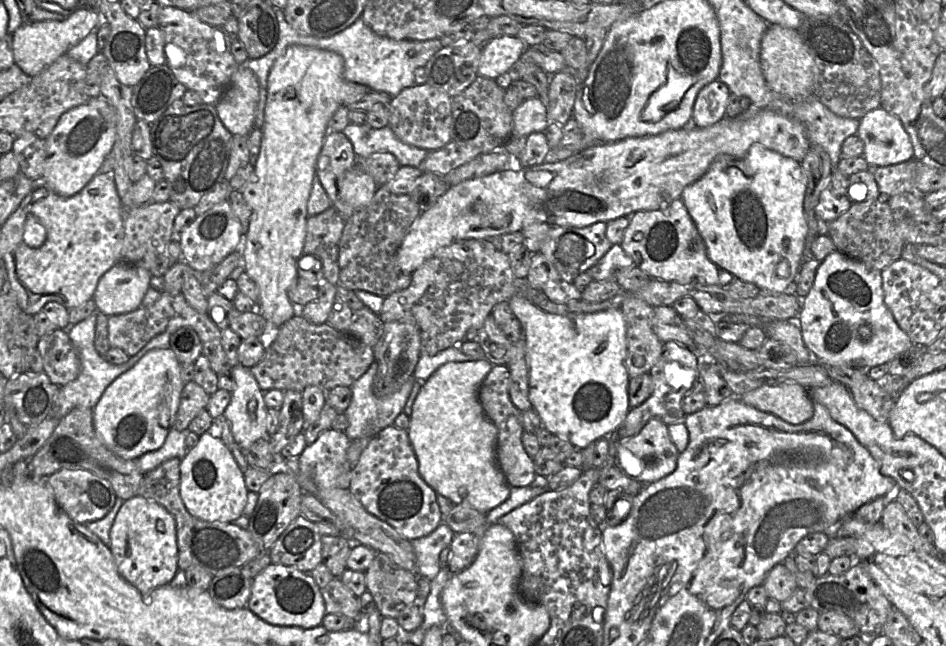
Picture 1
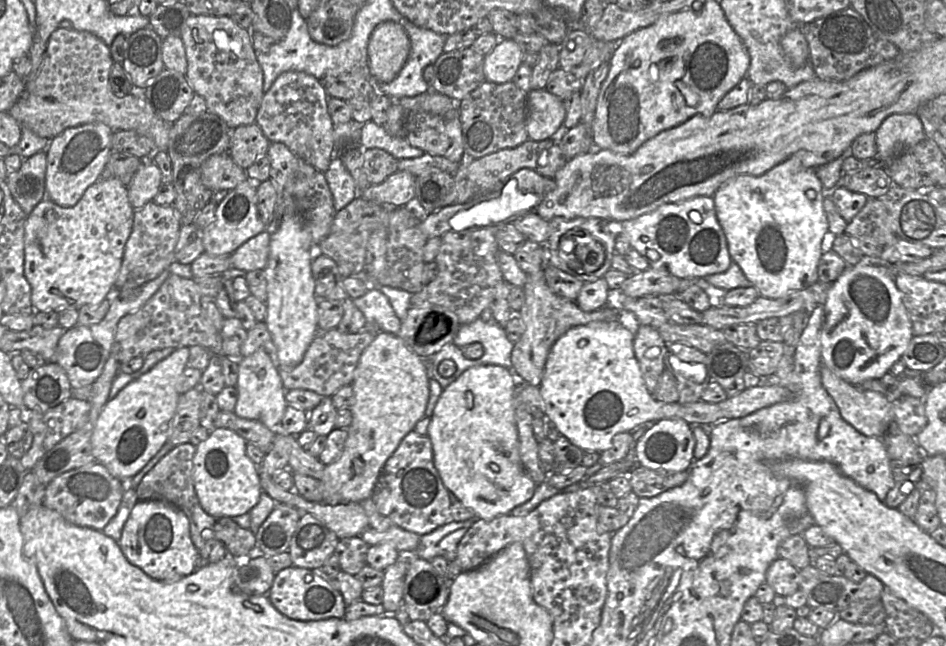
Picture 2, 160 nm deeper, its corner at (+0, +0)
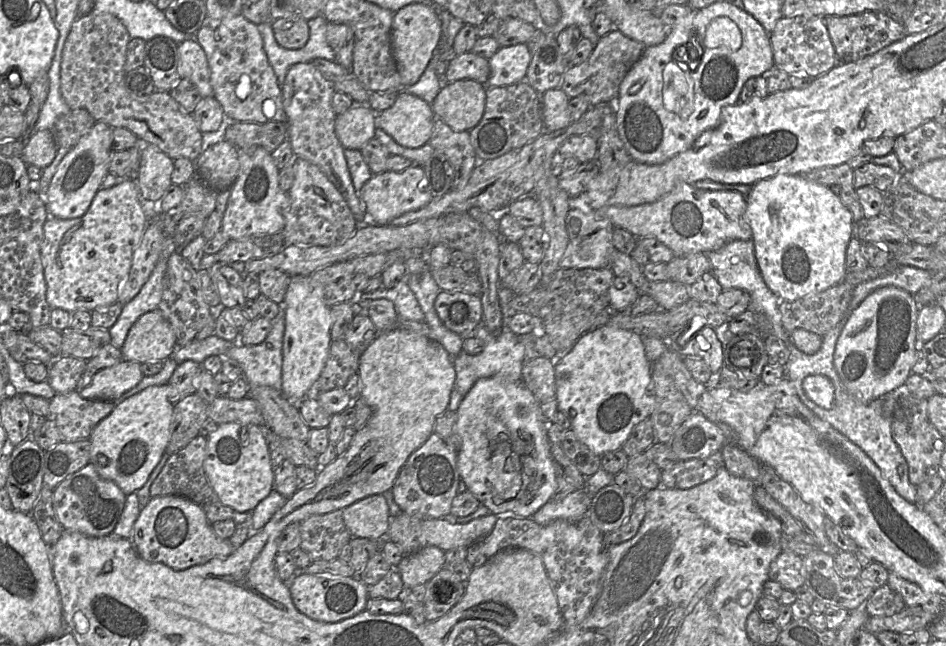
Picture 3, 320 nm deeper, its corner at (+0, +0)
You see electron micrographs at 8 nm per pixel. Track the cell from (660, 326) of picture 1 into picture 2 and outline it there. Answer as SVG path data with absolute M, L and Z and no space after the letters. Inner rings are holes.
M620 292L612 293L609 304L606 306L613 306L622 311L632 312L636 315L640 324L650 325L656 329L669 322L659 296L633 298Z

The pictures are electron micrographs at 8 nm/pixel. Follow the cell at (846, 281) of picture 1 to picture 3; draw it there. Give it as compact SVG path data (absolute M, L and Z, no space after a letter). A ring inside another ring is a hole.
M885 286L871 292L849 313L837 340L833 359L841 381L852 395L863 402L872 402L905 384L912 374L918 349L923 344L917 334L918 311L919 306L912 294L895 286Z

